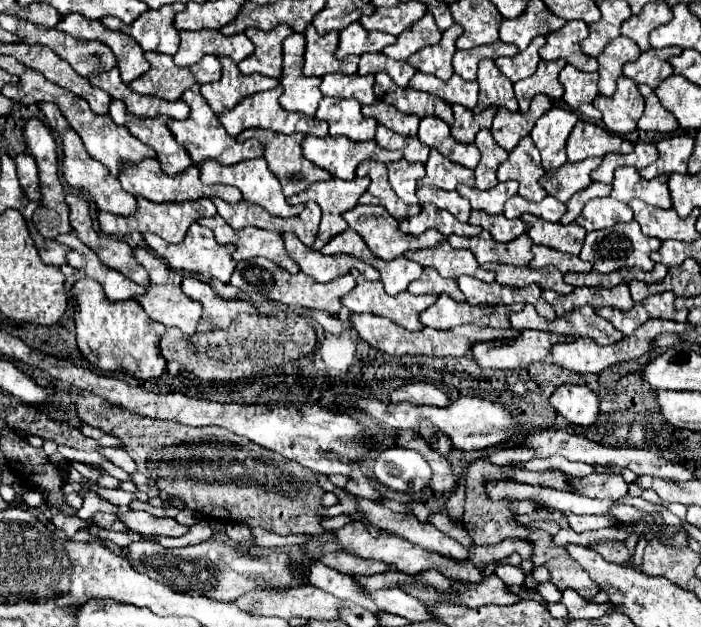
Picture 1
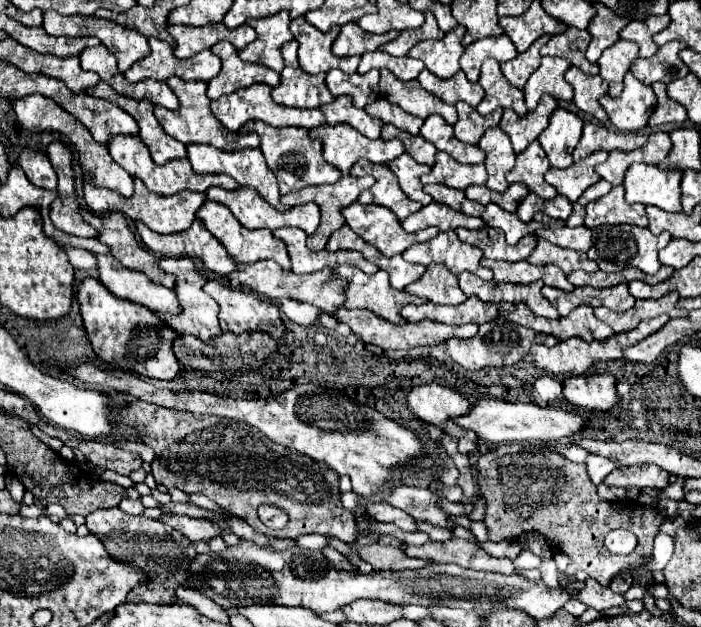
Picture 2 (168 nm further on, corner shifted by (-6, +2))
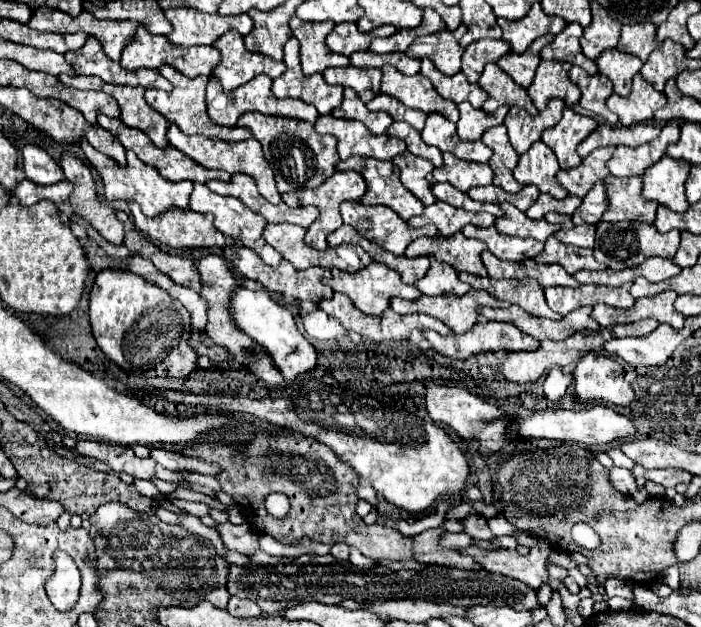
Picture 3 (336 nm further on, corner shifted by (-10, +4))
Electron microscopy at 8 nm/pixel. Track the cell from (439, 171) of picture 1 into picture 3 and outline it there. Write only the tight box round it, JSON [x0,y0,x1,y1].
[430,154,492,192]

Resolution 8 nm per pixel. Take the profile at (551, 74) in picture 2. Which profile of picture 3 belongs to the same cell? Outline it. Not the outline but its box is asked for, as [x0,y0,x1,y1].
[528,60,580,110]

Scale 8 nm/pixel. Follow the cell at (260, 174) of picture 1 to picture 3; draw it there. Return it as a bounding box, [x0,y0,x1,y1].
[168,124,282,204]

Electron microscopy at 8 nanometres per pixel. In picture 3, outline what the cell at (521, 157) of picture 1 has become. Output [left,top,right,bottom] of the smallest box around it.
[514,142,568,198]

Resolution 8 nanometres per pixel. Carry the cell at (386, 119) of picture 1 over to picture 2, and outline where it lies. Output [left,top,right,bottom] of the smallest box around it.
[364,98,424,134]

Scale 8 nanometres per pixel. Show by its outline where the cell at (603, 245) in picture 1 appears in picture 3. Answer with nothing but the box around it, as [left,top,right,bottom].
[594,222,680,270]

